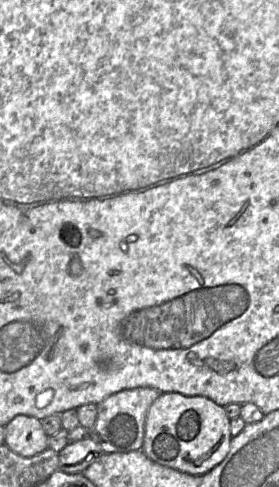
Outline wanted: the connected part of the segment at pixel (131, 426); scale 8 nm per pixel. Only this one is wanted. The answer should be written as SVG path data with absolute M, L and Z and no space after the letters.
M147 387L127 389L113 394L97 404L97 419L94 428L89 431L90 438L101 446L105 453L128 453L142 450L145 422L149 407L162 394L162 392Z

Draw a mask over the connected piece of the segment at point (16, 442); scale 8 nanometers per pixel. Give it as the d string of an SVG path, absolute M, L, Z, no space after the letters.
M17 415L4 428L4 444L19 456L30 458L49 448L49 437L35 417Z

